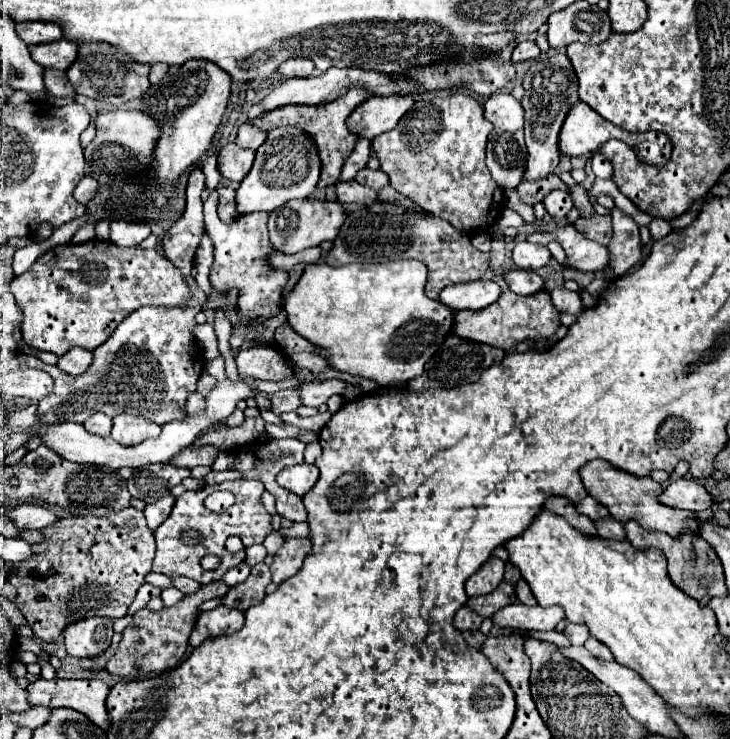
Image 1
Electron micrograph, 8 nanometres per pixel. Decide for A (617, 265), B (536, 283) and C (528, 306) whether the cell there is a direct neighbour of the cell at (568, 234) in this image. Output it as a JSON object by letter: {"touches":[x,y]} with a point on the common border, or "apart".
{"A":{"touches":[609,254]},"B":"apart","C":"apart"}

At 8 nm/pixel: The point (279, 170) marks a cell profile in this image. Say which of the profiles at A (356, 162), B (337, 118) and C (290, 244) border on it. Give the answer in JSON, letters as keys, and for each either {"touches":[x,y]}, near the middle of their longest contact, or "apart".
{"A":"apart","B":{"touches":[311,138]},"C":{"touches":[286,202]}}

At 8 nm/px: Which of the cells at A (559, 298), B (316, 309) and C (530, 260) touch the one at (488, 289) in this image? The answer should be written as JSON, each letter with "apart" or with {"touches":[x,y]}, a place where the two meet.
{"A":"apart","B":{"touches":[446,306]},"C":"apart"}

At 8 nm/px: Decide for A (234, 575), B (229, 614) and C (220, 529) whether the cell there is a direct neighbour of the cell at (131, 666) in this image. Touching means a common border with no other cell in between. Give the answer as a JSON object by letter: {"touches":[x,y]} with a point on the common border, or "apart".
{"A":{"touches":[224,583]},"B":{"touches":[193,627]},"C":{"touches":[210,582]}}

